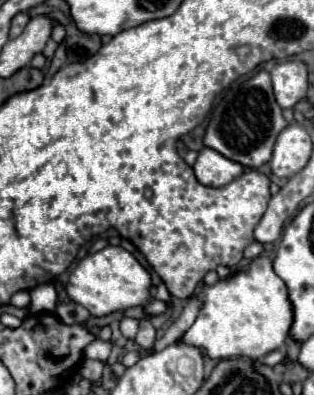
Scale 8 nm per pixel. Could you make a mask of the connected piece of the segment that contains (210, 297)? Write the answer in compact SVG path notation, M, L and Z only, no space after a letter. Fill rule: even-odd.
M269 257L253 259L245 269L235 271L227 279L219 279L215 285L203 285L197 297L201 301L199 315L183 333L181 343L203 349L211 359L263 359L269 351L279 349L289 339L293 311L287 287L275 275Z

